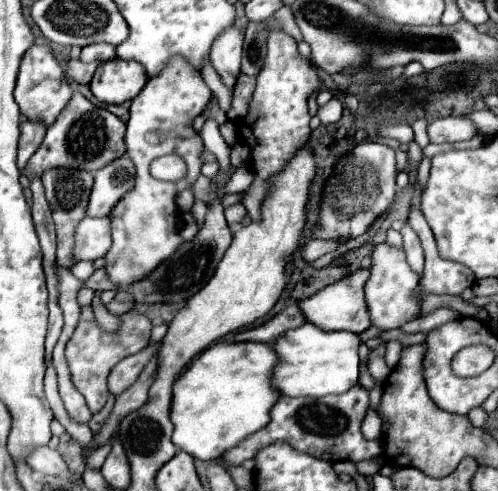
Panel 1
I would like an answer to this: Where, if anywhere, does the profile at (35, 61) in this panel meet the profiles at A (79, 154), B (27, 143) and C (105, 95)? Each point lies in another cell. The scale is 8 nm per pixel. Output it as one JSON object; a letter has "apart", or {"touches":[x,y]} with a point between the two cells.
{"A":{"touches":[62,109]},"B":{"touches":[38,119]},"C":"apart"}

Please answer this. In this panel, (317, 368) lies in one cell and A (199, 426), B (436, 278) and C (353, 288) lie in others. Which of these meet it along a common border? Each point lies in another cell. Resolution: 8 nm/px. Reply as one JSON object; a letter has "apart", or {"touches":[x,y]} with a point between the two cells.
{"A":{"touches":[274,369]},"B":"apart","C":{"touches":[332,330]}}

